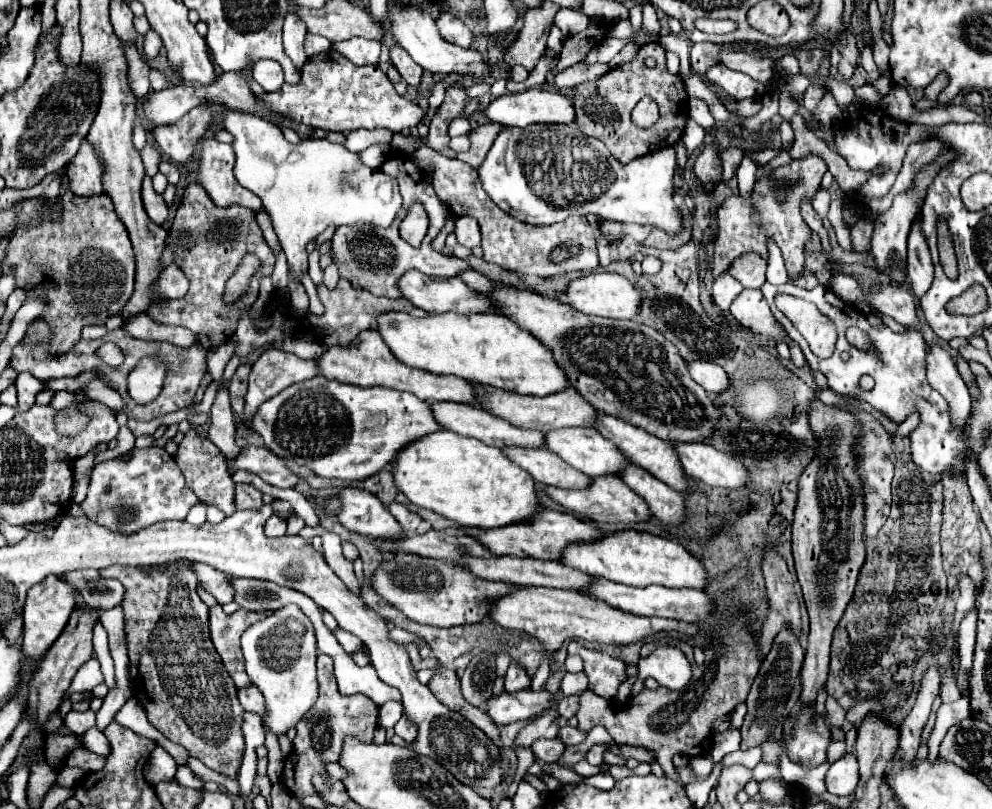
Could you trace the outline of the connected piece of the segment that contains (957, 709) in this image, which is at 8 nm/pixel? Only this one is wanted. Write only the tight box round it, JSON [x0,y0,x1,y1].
[928,698,970,762]

